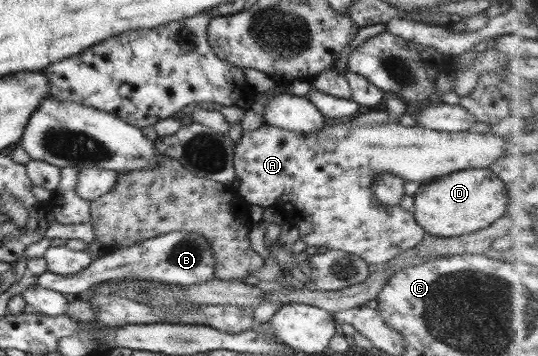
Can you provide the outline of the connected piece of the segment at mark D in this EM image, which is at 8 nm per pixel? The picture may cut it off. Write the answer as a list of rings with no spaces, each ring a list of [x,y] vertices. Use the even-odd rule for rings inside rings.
[[[489,169],[449,172],[424,185],[413,195],[413,219],[426,235],[457,237],[468,233],[482,235],[486,226],[500,226],[507,203],[505,184]]]

